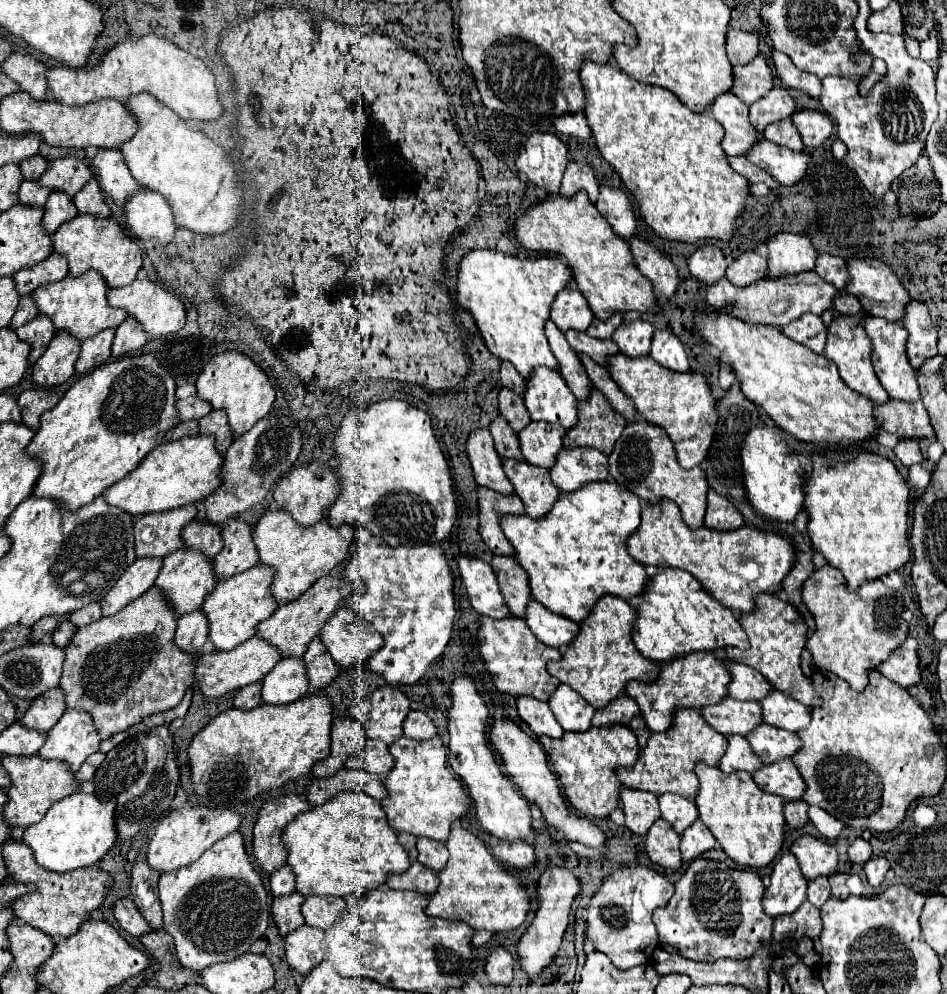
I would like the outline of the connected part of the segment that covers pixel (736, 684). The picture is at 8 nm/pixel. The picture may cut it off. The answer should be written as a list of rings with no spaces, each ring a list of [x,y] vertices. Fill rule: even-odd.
[[[726,660],[726,664],[732,674],[732,686],[728,688],[732,698],[760,702],[774,690],[774,686],[758,670],[752,670],[750,666],[744,666],[732,660]]]

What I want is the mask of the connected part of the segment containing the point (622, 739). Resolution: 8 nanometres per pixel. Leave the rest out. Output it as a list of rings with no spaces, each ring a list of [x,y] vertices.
[[[616,724],[610,728],[592,728],[584,734],[564,734],[564,738],[560,740],[540,736],[540,742],[548,756],[550,768],[558,776],[564,796],[572,804],[572,808],[588,818],[608,818],[610,812],[618,806],[622,788],[616,770],[634,766],[640,754],[634,732],[626,726]]]

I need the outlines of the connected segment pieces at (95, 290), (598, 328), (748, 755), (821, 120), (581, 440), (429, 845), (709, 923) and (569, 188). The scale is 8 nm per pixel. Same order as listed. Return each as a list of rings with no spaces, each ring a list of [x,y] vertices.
[[[92,270],[86,272],[84,276],[66,276],[64,280],[40,286],[32,292],[32,296],[36,298],[40,314],[46,314],[54,322],[56,330],[68,330],[74,338],[86,340],[106,328],[120,326],[120,322],[128,318],[128,312],[124,308],[108,306],[106,292],[108,292],[108,284],[104,284],[102,274]]]
[[[614,314],[608,322],[594,320],[592,326],[586,330],[586,334],[592,338],[610,338],[620,324],[622,324],[622,314]]]
[[[728,738],[728,750],[724,760],[720,760],[718,768],[726,774],[744,770],[748,774],[754,774],[762,766],[762,760],[752,752],[748,740],[744,738]]]
[[[816,110],[794,112],[792,122],[800,130],[804,146],[808,150],[816,150],[818,146],[822,146],[834,134],[832,120],[826,114],[820,114]]]
[[[596,388],[592,390],[586,402],[578,404],[578,414],[580,414],[580,422],[572,430],[568,430],[564,446],[566,448],[588,446],[602,450],[608,456],[614,450],[614,444],[626,426],[622,414],[618,414],[608,404],[604,394]]]
[[[418,838],[418,862],[432,872],[440,872],[446,868],[448,848],[430,838]]]
[[[696,858],[676,882],[676,892],[668,906],[658,908],[652,914],[660,936],[660,948],[696,962],[714,962],[718,958],[746,960],[754,956],[754,952],[766,946],[772,938],[772,918],[762,910],[762,894],[764,884],[754,870],[732,870],[724,862]]]
[[[570,162],[566,172],[564,172],[564,178],[562,178],[560,194],[564,194],[566,198],[572,198],[576,192],[586,190],[588,198],[592,202],[596,202],[598,188],[600,188],[600,184],[598,184],[590,164],[586,164],[586,162]]]

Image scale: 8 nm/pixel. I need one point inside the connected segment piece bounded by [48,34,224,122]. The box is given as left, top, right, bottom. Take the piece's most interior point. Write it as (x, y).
(151, 64)

